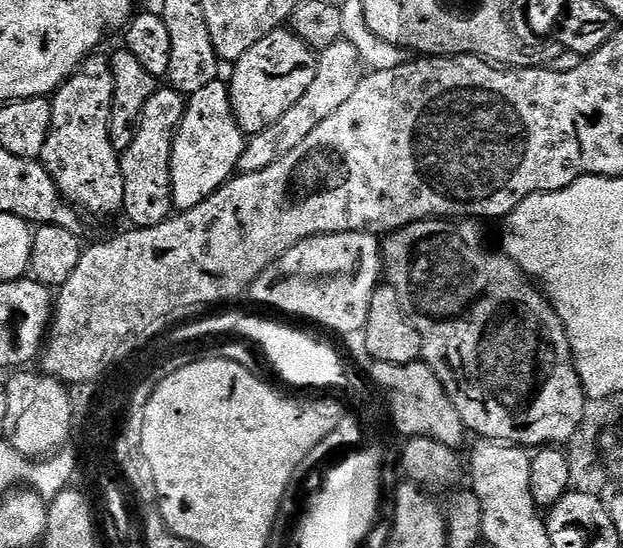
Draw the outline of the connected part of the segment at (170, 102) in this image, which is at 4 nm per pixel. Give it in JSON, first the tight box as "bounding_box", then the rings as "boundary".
{"bounding_box":[119,87,187,229],"boundary":[[[170,87],[156,88],[153,95],[149,95],[148,102],[141,111],[139,120],[135,126],[133,143],[123,152],[119,159],[121,167],[121,179],[125,183],[125,199],[123,200],[122,216],[128,217],[130,223],[137,229],[157,227],[162,221],[172,216],[173,206],[171,203],[171,156],[173,155],[173,139],[179,130],[179,124],[183,118],[183,112],[187,110],[187,102],[184,94]]]}

